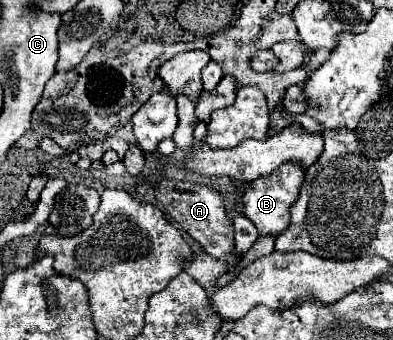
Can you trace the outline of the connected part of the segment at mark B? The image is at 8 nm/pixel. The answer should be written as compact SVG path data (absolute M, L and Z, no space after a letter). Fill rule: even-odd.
M288 162L288 164L282 164L278 170L274 170L270 176L250 182L242 190L240 202L244 206L244 216L254 222L260 236L278 236L286 230L286 226L290 222L290 206L298 198L302 180L304 180L304 168L300 164Z

